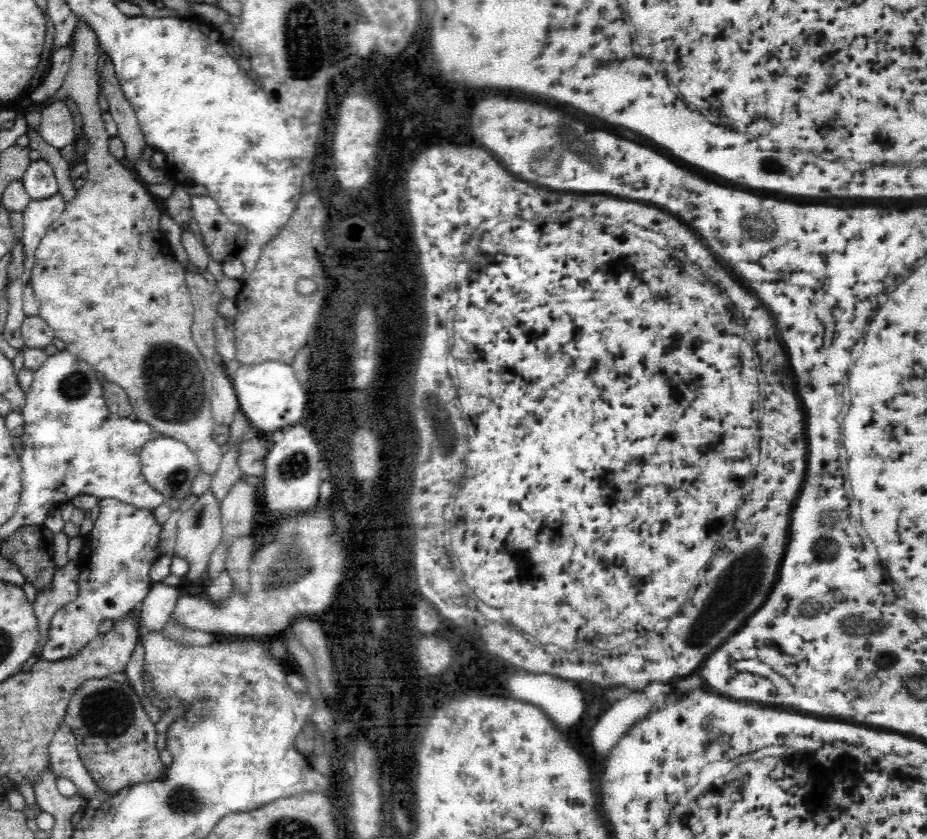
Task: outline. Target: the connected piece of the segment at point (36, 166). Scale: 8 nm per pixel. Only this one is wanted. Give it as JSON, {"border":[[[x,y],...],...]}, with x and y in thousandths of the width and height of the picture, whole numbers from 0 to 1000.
{"border":[[[45,188],[33,193],[24,212],[24,218],[33,238],[54,236],[63,230],[63,217],[56,198]]]}

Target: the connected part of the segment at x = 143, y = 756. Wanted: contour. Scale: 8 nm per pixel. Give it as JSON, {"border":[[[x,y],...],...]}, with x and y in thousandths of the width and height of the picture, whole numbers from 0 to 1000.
{"border":[[[97,808],[72,839],[69,859],[82,878],[87,909],[102,939],[113,949],[123,950],[129,942],[152,932],[181,927],[182,915],[175,912],[168,893],[167,863],[138,815]]]}

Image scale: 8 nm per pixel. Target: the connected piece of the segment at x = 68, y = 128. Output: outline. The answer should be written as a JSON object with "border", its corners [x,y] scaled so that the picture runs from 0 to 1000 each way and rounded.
{"border":[[[69,119],[46,126],[43,136],[43,160],[50,170],[65,179],[80,172],[82,148]]]}

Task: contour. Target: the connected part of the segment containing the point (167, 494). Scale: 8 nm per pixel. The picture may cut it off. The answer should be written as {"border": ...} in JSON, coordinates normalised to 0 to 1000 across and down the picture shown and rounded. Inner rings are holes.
{"border":[[[168,518],[162,527],[155,529],[151,548],[152,565],[155,566],[157,574],[166,580],[166,584],[174,585],[180,597],[190,594],[196,598],[197,594],[206,589],[205,579],[217,563],[215,547],[204,536],[204,532],[177,518]]]}

